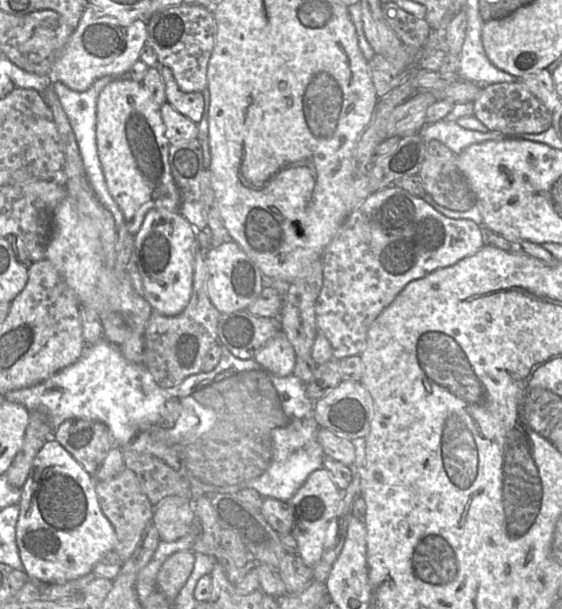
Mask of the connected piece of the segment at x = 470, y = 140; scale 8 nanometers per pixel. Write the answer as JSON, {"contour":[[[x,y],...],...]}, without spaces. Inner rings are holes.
{"contour":[[[438,121],[425,125],[419,133],[424,143],[431,140],[439,141],[456,156],[459,156],[464,150],[474,144],[508,139],[507,136],[500,132],[480,133],[470,131],[460,127],[456,122],[448,121]]]}

